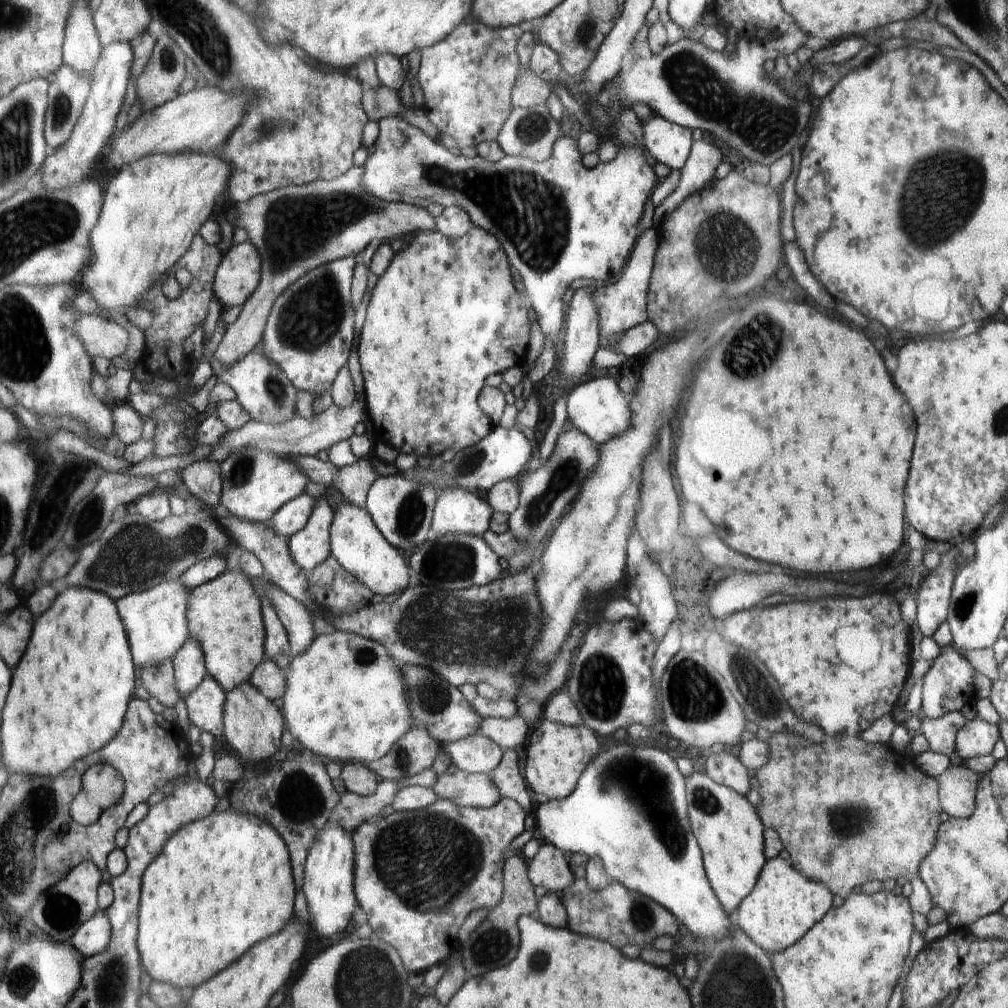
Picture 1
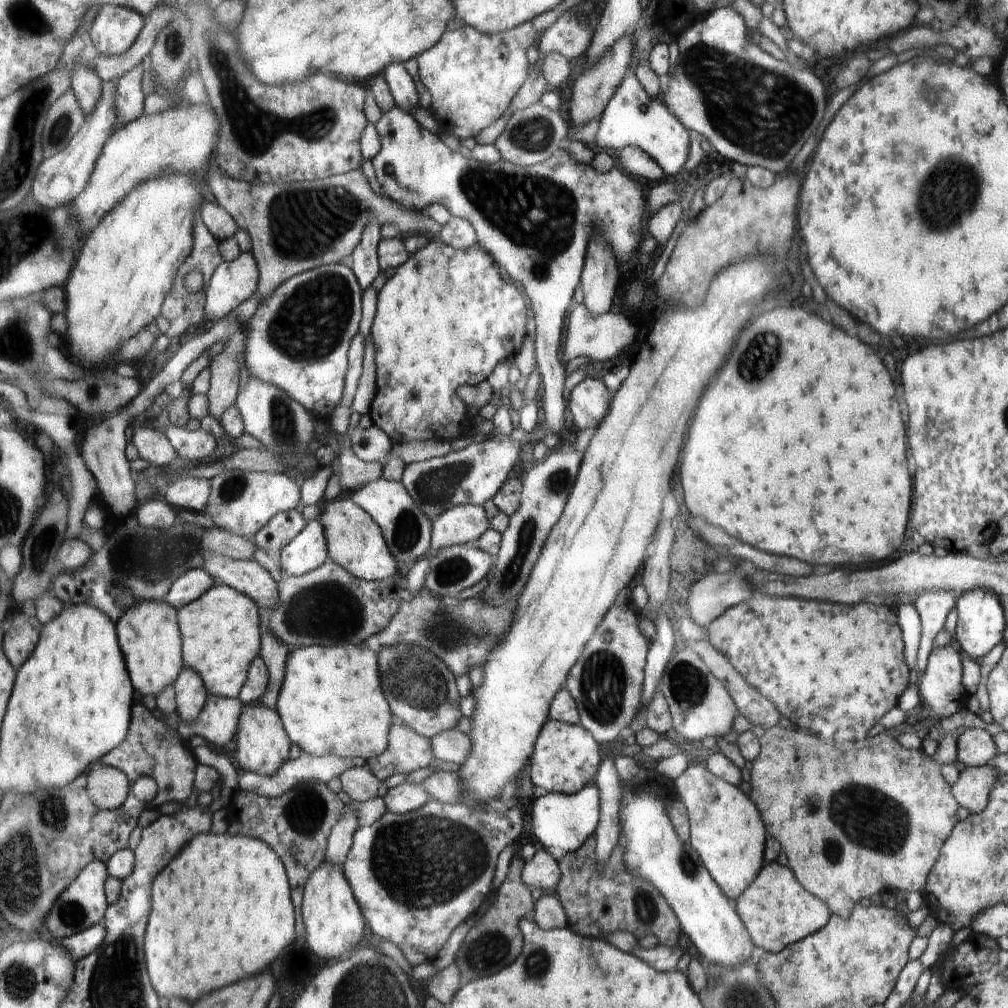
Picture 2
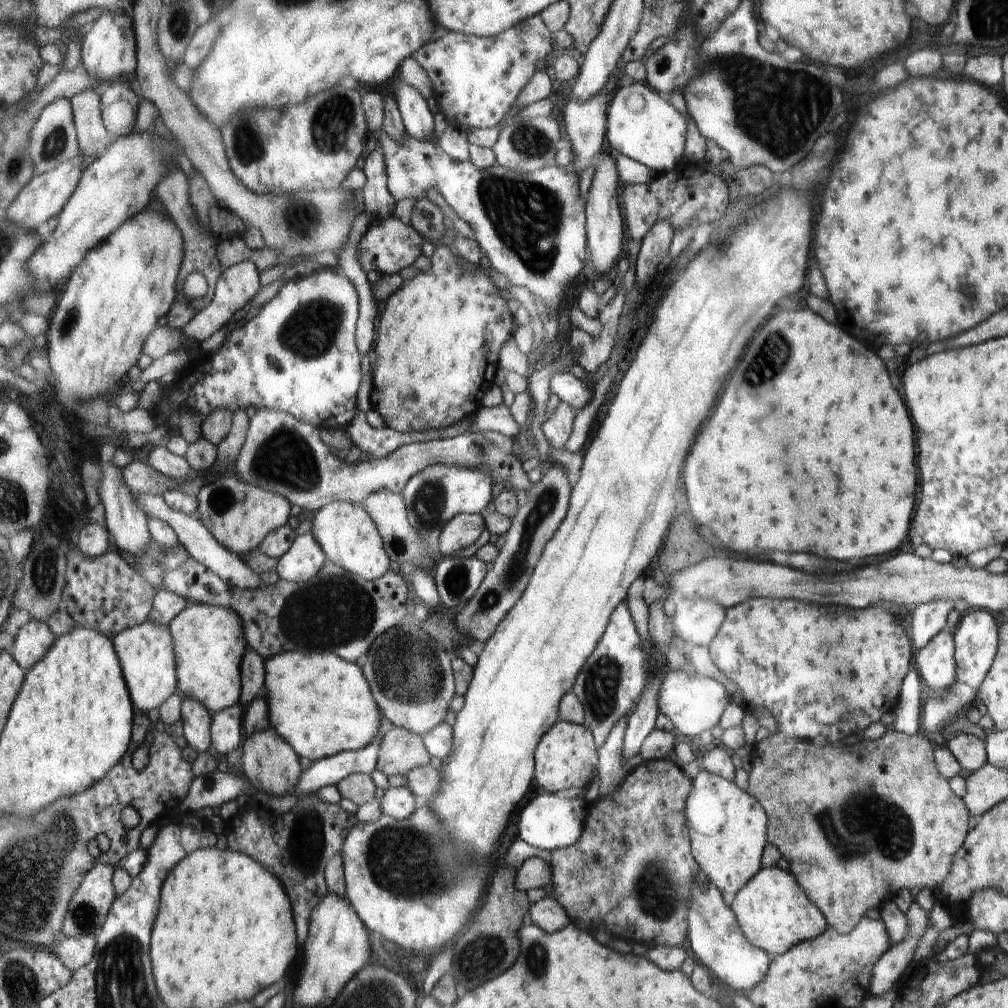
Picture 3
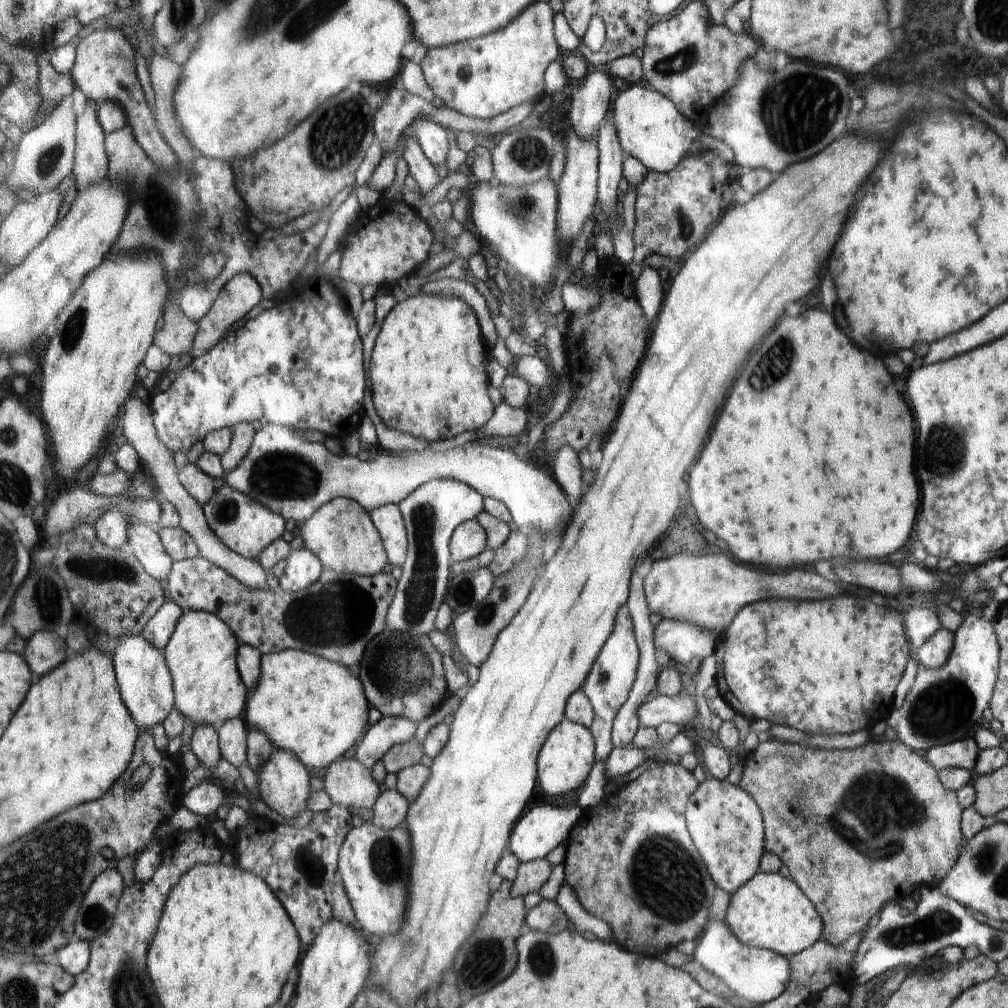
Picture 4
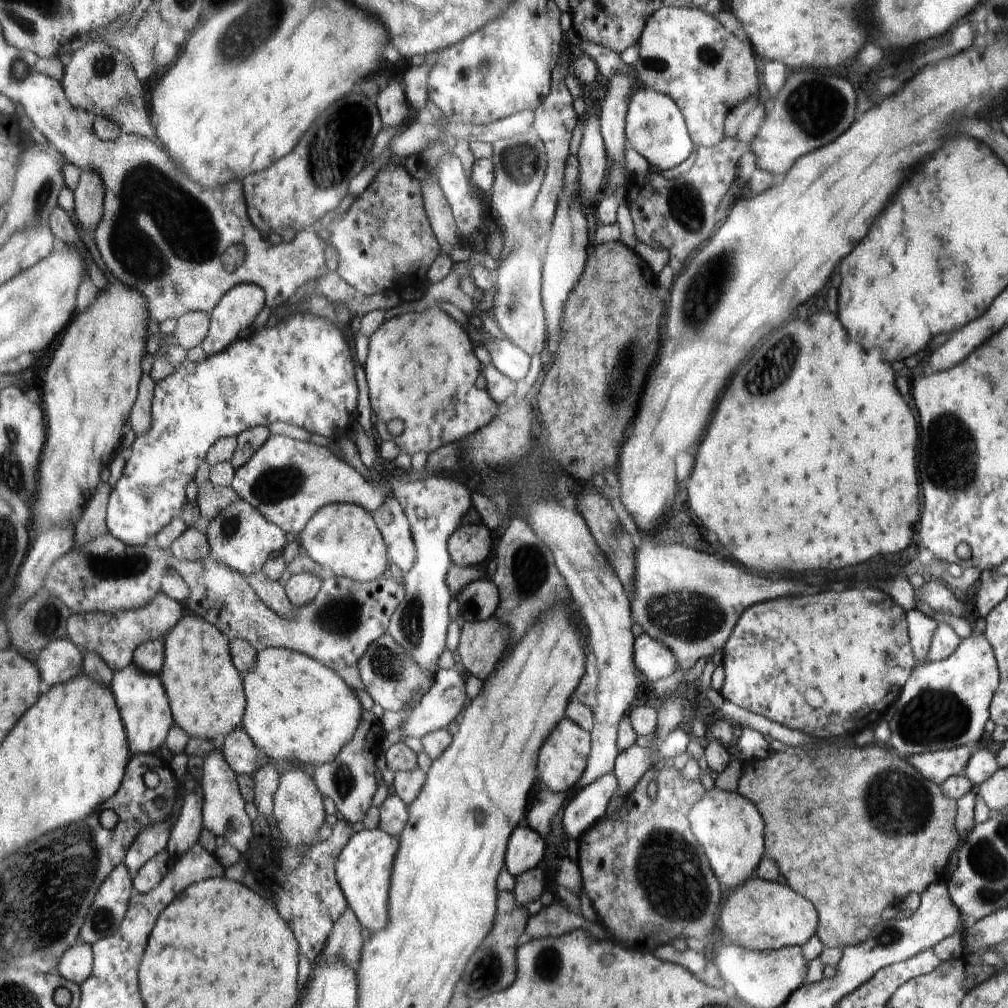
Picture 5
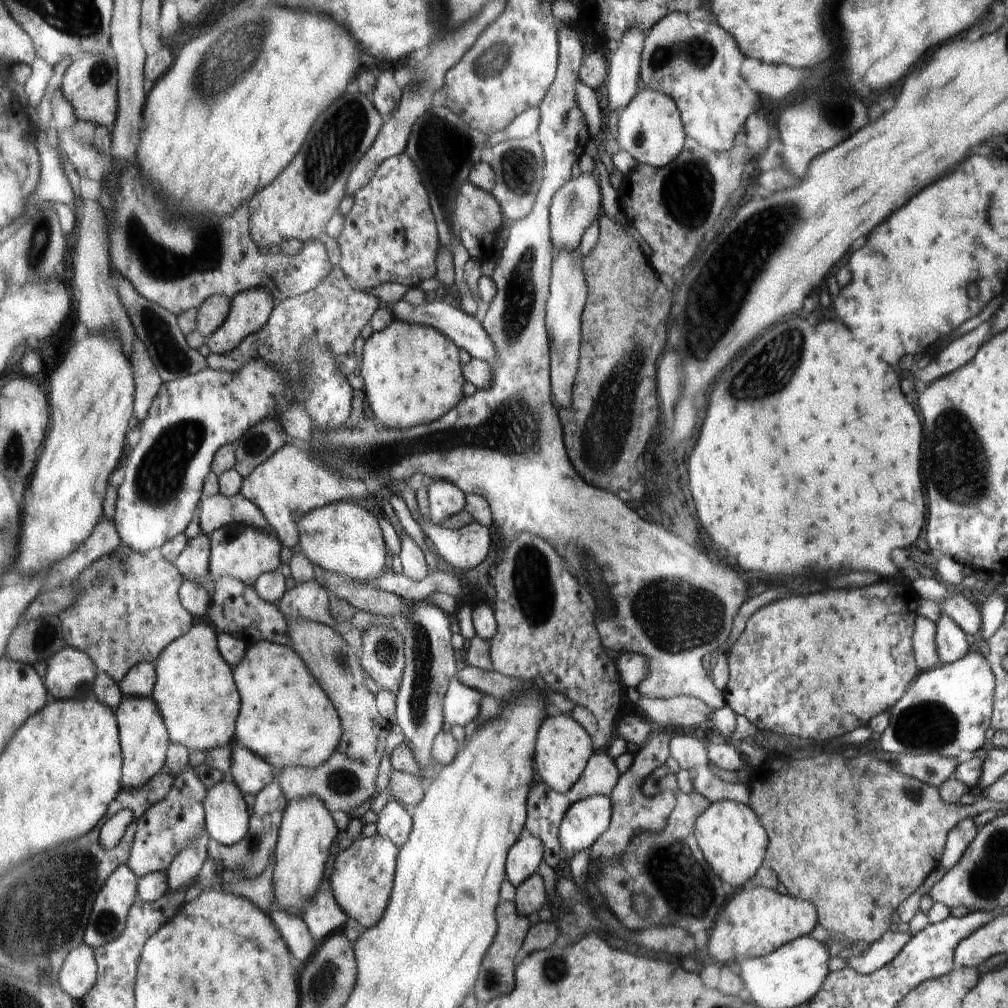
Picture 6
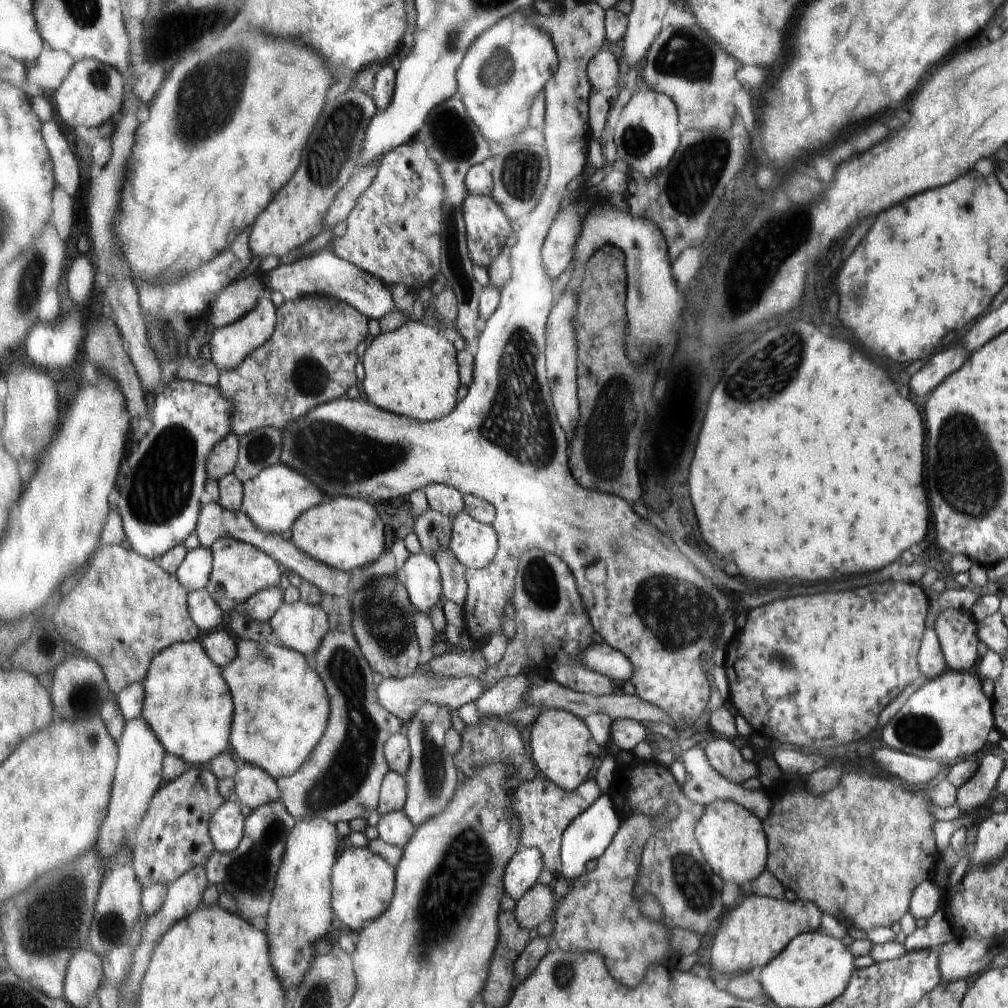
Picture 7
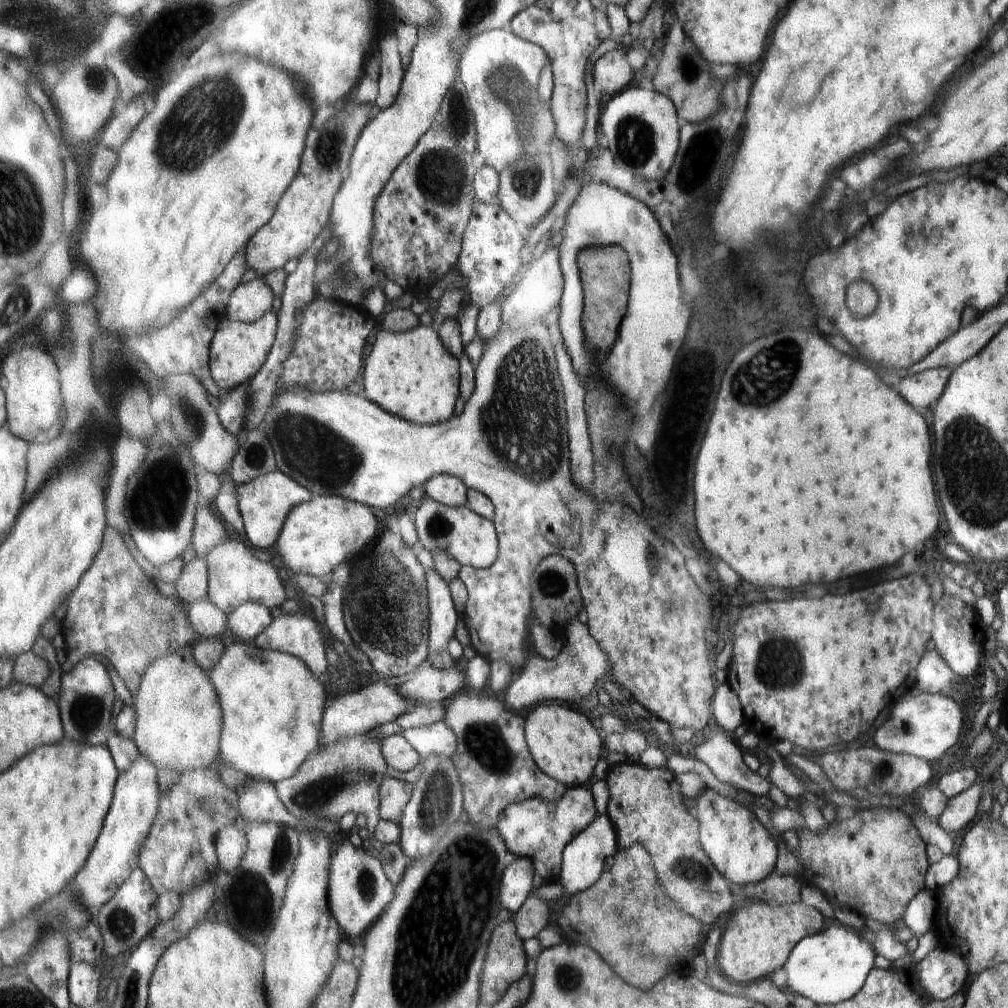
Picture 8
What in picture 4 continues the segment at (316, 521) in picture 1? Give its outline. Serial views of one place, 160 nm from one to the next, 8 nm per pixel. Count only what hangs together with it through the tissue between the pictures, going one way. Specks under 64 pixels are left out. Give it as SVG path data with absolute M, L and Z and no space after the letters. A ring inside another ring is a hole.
M308 548L291 550L284 562L284 574L280 576L278 589L287 592L301 591L321 579L324 566L320 558Z

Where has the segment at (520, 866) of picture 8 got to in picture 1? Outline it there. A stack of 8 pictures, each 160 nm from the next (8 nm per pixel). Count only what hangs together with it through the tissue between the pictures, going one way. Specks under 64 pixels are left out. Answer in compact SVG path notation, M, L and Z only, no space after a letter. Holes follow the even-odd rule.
M618 742L606 746L606 752L602 752L594 764L590 762L587 765L586 772L578 780L574 796L544 801L533 816L547 843L552 843L567 855L583 854L586 859L600 857L612 880L669 909L684 928L698 934L698 937L722 940L731 935L735 926L707 879L700 848L690 832L686 794L685 777L666 752L660 752L652 746Z

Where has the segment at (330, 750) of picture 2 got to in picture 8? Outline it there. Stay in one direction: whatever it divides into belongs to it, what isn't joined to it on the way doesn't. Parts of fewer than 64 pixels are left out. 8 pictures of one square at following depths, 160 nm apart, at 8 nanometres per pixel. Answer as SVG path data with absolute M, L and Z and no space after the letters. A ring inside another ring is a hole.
M234 642L208 672L222 700L221 761L248 777L273 784L296 774L312 752L321 748L325 688L298 657Z

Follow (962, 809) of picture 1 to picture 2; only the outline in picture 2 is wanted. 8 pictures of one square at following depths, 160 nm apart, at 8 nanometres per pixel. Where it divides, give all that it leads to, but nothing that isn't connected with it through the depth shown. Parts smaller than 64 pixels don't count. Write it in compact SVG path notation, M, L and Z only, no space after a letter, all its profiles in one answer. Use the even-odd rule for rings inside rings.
M989 764L968 767L960 772L959 779L950 785L956 802L970 813L982 812L989 803L989 794L997 776L998 772Z

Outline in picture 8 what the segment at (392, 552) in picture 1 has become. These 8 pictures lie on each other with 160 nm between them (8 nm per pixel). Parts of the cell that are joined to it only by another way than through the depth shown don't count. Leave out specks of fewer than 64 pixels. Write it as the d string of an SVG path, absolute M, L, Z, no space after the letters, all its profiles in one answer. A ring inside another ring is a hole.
M318 495L293 508L274 547L293 576L302 573L328 582L332 570L344 562L350 552L355 555L362 552L362 546L370 542L374 532L376 518L368 506L338 495Z

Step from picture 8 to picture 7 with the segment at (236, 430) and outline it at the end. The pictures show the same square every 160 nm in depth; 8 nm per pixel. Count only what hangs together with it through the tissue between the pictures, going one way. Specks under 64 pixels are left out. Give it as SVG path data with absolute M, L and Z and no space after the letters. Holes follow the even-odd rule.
M306 294L294 300L285 300L284 304L278 307L277 318L277 328L274 330L274 335L270 336L268 342L262 344L261 348L256 348L256 350L250 352L250 355L246 356L246 359L238 368L230 368L230 370L224 370L224 368L222 368L222 370L219 370L219 386L222 397L226 398L226 400L230 400L230 402L234 404L234 412L232 412L232 433L236 436L238 434L240 434L240 436L249 434L252 430L259 427L278 428L284 433L286 426L288 426L290 422L296 422L296 420L304 418L306 414L314 410L316 406L334 402L334 400L346 396L347 391L351 387L357 386L356 364L360 360L363 341L369 333L369 320L360 314L358 310L349 306L344 300L339 300L337 297L331 295Z

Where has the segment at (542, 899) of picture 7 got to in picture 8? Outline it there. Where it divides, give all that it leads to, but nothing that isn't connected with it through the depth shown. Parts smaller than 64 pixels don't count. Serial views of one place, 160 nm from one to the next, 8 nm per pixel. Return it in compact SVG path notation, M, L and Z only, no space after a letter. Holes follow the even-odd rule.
M530 895L512 920L517 924L522 940L533 939L548 924L547 901Z

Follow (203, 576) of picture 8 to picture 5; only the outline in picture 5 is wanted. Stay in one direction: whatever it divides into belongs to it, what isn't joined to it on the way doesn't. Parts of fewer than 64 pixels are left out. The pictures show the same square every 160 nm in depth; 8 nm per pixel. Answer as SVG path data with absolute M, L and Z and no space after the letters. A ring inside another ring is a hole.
M189 528L172 542L171 554L182 561L198 561L206 559L212 554L208 537L200 530Z

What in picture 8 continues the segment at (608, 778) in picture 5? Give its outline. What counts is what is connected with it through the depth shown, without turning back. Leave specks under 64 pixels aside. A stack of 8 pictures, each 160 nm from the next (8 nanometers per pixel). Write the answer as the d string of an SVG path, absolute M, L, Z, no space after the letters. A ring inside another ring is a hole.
M607 814L597 815L592 824L566 846L563 879L560 881L563 886L563 894L573 897L575 894L596 884L596 881L602 876L602 868L604 868L606 858L612 856L619 849L615 831Z

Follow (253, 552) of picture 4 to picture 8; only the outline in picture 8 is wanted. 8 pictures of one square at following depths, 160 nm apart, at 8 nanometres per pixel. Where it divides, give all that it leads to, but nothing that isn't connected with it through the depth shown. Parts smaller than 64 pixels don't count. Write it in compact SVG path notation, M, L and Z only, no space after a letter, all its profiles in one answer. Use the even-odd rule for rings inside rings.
M230 535L204 559L209 573L208 599L227 616L244 603L258 603L274 610L286 600L286 590L278 578L276 568L272 563L256 560L239 537Z

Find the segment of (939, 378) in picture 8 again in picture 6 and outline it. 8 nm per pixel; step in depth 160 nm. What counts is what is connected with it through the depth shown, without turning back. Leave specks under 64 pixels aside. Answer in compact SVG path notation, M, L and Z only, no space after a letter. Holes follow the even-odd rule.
M990 322L978 326L976 330L964 334L958 340L952 340L926 368L922 368L914 374L916 380L922 384L930 384L934 380L958 370L960 366L968 364L974 358L974 354L978 352L978 348L982 346L982 340L986 338L988 330L990 330Z

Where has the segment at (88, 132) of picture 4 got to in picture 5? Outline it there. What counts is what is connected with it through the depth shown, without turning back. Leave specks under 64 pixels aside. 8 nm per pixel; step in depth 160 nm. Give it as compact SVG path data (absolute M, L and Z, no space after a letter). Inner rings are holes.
M82 170L78 186L73 192L75 216L84 230L94 230L102 220L105 187L94 170Z

